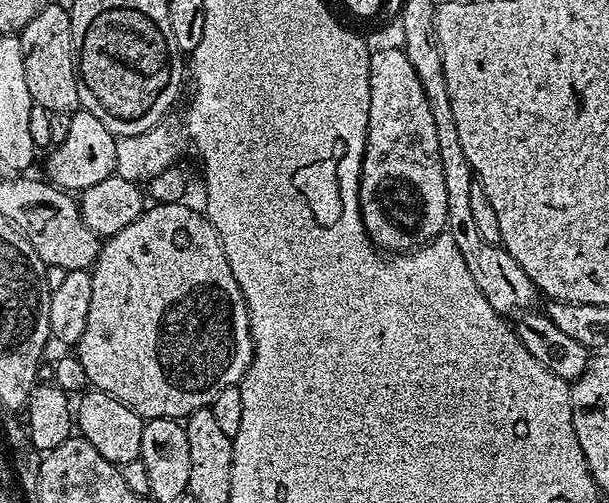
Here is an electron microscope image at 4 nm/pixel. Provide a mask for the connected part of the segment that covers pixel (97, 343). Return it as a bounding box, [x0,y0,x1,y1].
[77,201,255,420]

